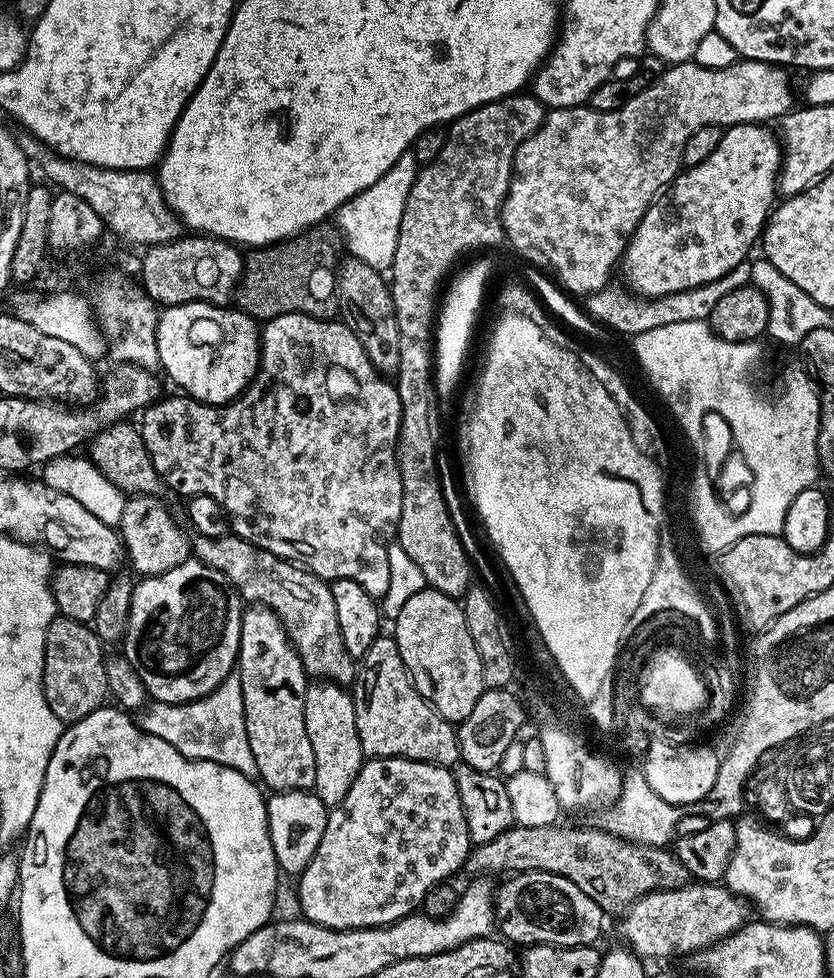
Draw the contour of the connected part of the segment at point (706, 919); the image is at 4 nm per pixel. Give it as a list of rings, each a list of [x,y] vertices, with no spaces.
[[[689,882],[679,888],[648,892],[642,898],[635,900],[627,912],[619,917],[620,936],[625,940],[621,941],[628,951],[648,962],[668,960],[671,956],[688,958],[694,952],[700,952],[703,948],[709,948],[711,944],[717,944],[720,940],[733,936],[749,919],[747,911],[749,912],[749,909],[745,901],[732,893],[728,887],[721,886],[719,883]]]

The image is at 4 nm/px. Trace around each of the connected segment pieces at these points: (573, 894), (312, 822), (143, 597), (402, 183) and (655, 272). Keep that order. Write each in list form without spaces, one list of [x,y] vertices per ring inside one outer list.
[[[517,872],[505,880],[494,892],[498,932],[505,941],[519,946],[553,944],[556,948],[583,948],[597,943],[606,913],[574,882],[549,872]]]
[[[315,791],[306,792],[277,792],[269,795],[268,833],[270,846],[274,850],[276,867],[292,878],[299,877],[301,872],[310,866],[314,858],[314,850],[318,850],[318,842],[322,842],[322,833],[326,831],[326,822],[330,809],[316,797]]]
[[[189,558],[161,576],[143,577],[133,587],[130,622],[122,641],[122,654],[138,670],[153,701],[166,704],[190,703],[210,695],[237,667],[240,655],[242,601],[226,574],[218,574],[202,561]]]
[[[410,150],[404,152],[402,158],[398,158],[398,162],[394,162],[394,166],[390,166],[390,170],[386,170],[386,174],[378,178],[378,182],[374,182],[374,186],[366,186],[362,194],[347,200],[334,213],[334,223],[340,229],[343,247],[351,259],[366,262],[366,266],[370,266],[378,273],[391,269],[394,249],[398,246],[398,226],[402,226],[402,210],[406,210],[406,198],[410,198],[410,186],[414,186],[417,171],[418,165],[414,153]]]
[[[733,124],[724,128],[722,142],[706,162],[681,171],[648,207],[634,230],[624,252],[623,283],[639,297],[678,294],[679,291],[706,286],[729,274],[749,259],[748,251],[757,247],[764,226],[778,200],[778,181],[782,163],[782,144],[777,133],[764,124]]]

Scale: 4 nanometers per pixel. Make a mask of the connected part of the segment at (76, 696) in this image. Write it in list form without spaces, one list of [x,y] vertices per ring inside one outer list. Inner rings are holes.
[[[57,615],[46,630],[44,643],[44,697],[55,716],[70,725],[86,718],[109,699],[105,645],[88,624]]]

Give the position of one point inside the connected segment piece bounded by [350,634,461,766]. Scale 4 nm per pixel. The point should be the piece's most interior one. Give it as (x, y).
(393, 720)

